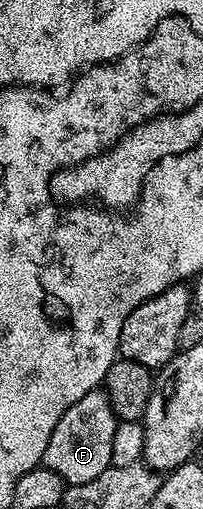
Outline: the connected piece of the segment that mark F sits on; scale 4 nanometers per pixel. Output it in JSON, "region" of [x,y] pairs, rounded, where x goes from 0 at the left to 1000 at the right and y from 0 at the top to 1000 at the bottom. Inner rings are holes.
{"region":[[[463,766],[409,774],[409,782],[389,782],[389,790],[369,790],[369,798],[335,802],[310,821],[291,821],[291,837],[251,845],[202,912],[271,923],[271,931],[291,931],[325,953],[404,951],[448,947],[448,939],[488,939],[488,931],[547,916],[547,866],[567,861],[581,831],[522,770]]]}

